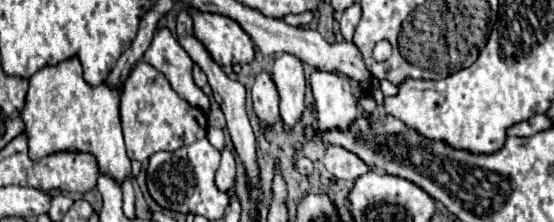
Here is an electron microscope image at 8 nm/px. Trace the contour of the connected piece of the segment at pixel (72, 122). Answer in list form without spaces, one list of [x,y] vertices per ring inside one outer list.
[[[76,58],[64,60],[58,66],[46,66],[30,78],[26,104],[20,112],[24,134],[28,136],[28,156],[38,162],[56,152],[88,152],[98,162],[98,174],[112,178],[118,186],[130,178],[130,158],[126,156],[120,114],[120,92],[108,92],[104,84],[90,86],[82,78],[82,68]]]

